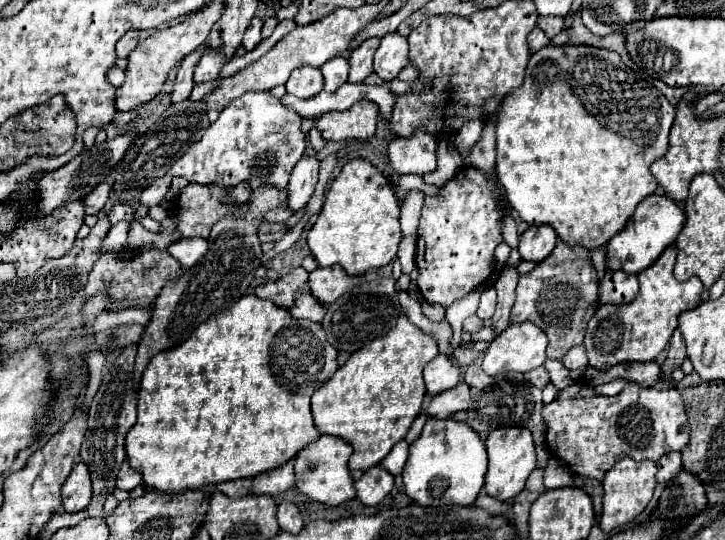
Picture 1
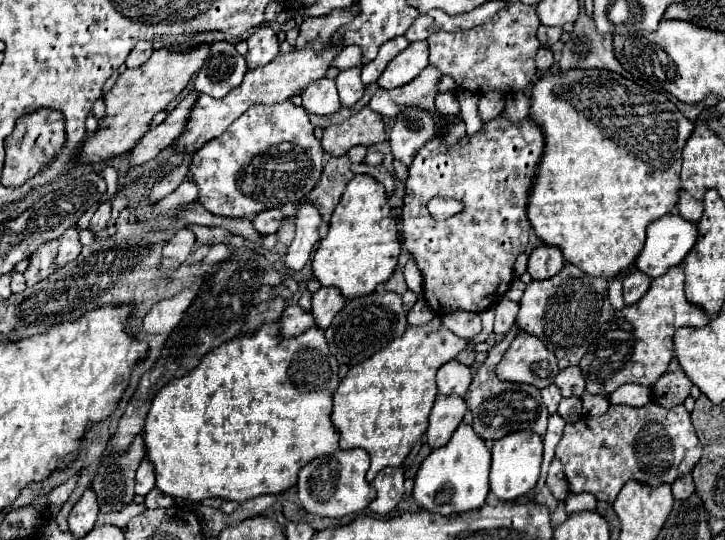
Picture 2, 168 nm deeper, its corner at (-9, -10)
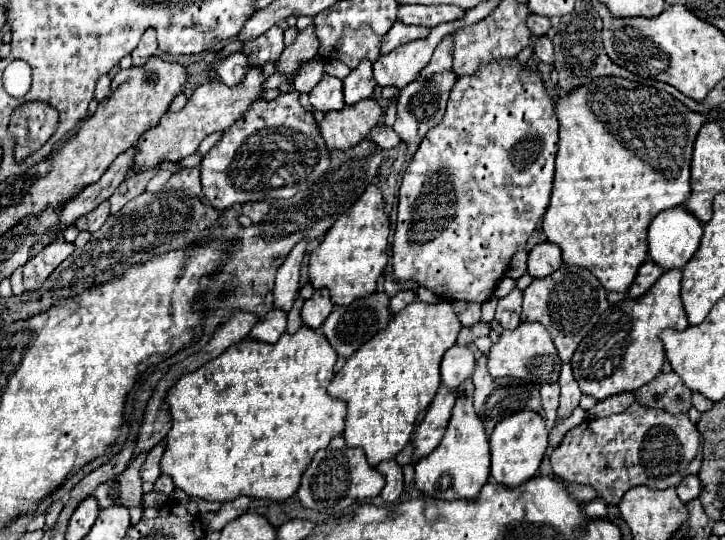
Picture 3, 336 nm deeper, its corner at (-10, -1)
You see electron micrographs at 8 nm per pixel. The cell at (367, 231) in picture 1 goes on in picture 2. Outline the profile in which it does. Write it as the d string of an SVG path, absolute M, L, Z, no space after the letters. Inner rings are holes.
M356 175L348 185L332 213L328 235L318 243L312 259L314 277L320 285L334 285L342 291L346 299L370 295L378 285L386 283L400 255L398 223L388 205L388 195L384 185L370 175Z

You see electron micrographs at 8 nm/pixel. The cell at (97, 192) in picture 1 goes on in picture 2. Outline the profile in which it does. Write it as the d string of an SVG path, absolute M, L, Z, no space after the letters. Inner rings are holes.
M102 203L102 205L96 209L96 213L94 213L88 229L94 231L94 233L106 229L106 225L108 225L108 221L110 221L110 209L112 209L110 203Z

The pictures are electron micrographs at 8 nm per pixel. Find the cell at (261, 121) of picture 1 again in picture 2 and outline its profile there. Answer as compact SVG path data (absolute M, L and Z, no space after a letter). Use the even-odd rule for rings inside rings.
M284 101L276 105L250 107L250 111L234 121L224 135L212 139L194 153L190 175L198 185L200 203L210 213L222 217L250 217L266 209L282 207L284 203L296 203L304 199L322 175L322 157L324 149L314 137L314 127L308 119L306 109L294 105L292 101Z

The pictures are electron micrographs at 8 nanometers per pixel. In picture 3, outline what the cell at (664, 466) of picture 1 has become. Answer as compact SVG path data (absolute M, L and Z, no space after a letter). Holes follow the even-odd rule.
M687 476L683 478L683 482L677 486L677 496L683 504L689 504L691 500L695 500L701 492L701 482L697 476Z

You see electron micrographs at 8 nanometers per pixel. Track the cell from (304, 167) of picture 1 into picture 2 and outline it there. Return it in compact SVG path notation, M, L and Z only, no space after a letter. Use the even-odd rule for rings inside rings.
M302 201L296 209L294 223L296 223L296 237L286 253L286 267L292 271L300 271L306 265L310 251L320 239L318 227L322 223L322 215L318 209L314 209L314 203Z

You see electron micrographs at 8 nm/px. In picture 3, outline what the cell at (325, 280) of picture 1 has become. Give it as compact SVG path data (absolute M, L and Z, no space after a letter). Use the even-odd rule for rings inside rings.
M321 288L321 290L315 290L315 294L309 300L305 300L301 308L301 320L311 330L317 330L323 324L323 320L331 314L331 310L333 310L333 304L331 304L329 292L327 288Z

